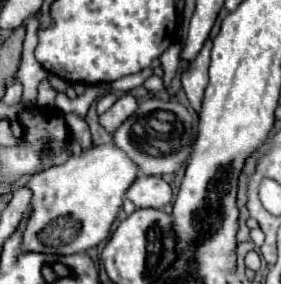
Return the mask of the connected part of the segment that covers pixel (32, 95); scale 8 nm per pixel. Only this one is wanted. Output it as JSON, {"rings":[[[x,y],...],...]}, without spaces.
{"rings":[[[28,18],[26,20],[26,38],[24,38],[22,62],[20,62],[20,68],[16,72],[16,80],[22,84],[22,102],[24,104],[36,102],[38,84],[48,76],[48,72],[42,68],[42,64],[34,58],[36,30],[38,30],[38,20],[36,18]]]}

